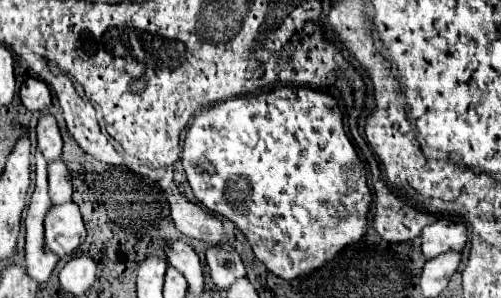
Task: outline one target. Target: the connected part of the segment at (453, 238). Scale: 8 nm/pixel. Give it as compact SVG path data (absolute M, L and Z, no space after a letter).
M437 219L421 233L421 249L427 259L433 259L447 251L463 251L467 243L467 227L449 219Z

